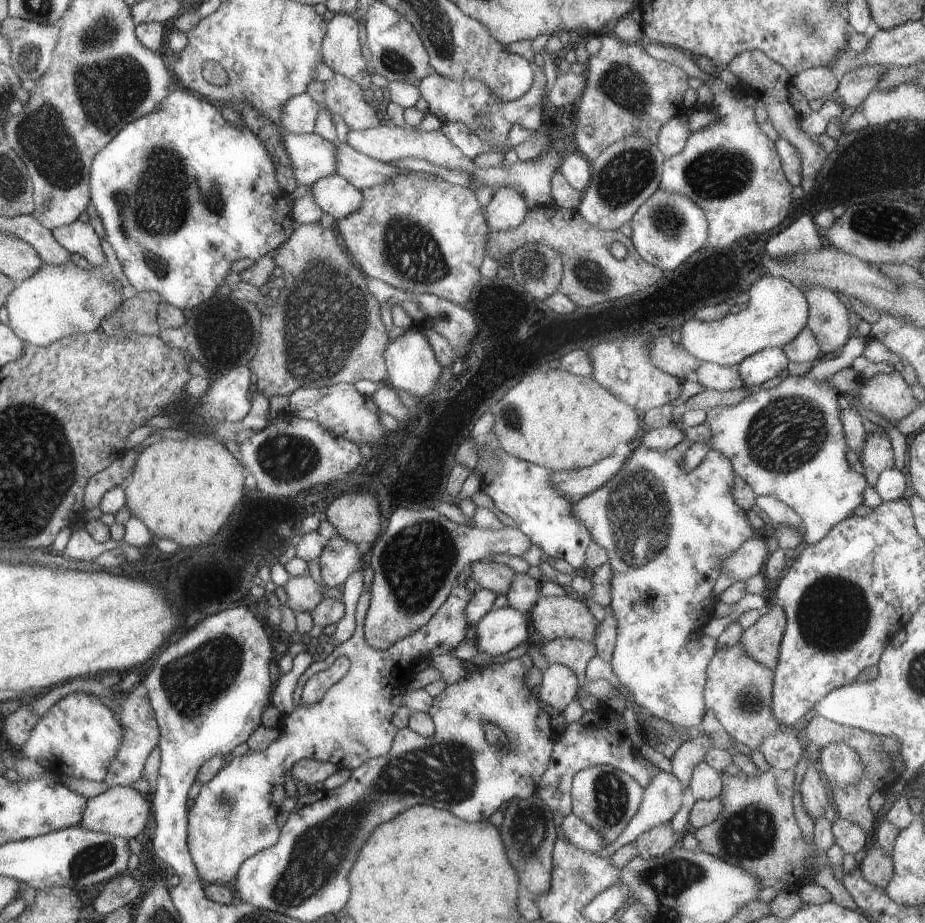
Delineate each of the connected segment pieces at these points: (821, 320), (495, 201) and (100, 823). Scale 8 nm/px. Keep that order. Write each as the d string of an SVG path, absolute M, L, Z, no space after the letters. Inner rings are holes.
M807 287L805 297L810 305L808 327L815 334L825 357L838 356L851 339L849 309L835 292Z
M502 187L495 189L485 211L491 230L505 231L524 222L528 209L526 199L514 187Z
M116 785L110 786L106 792L88 799L84 818L78 825L97 833L106 833L107 835L130 839L136 838L146 828L148 820L150 820L150 804L148 804L148 800L131 786Z

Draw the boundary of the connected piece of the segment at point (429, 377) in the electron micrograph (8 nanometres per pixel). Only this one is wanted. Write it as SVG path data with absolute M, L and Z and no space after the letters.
M416 326L408 329L394 339L385 351L385 364L389 367L389 380L386 383L391 388L405 390L422 398L434 390L442 368L438 364L439 360L434 358L433 347L429 344L429 337L425 335L425 332L416 330Z

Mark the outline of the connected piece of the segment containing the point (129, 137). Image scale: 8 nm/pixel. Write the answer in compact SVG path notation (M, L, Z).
M173 87L171 93L163 100L163 106L157 112L152 111L149 115L141 116L136 120L133 120L132 123L128 124L128 126L124 127L118 134L113 138L112 142L108 143L100 152L97 152L96 158L93 160L92 164L92 174L89 176L89 191L92 193L92 203L97 210L98 216L104 225L104 228L107 232L106 240L110 242L112 248L115 250L117 254L117 258L122 265L124 274L126 278L128 278L130 284L134 286L137 292L157 292L160 294L163 300L168 301L170 304L173 304L175 307L178 307L181 311L185 313L189 313L194 307L200 306L205 300L212 298L216 295L216 290L220 288L220 286L224 285L226 282L226 276L228 276L228 272L232 270L232 265L237 260L242 259L252 259L256 262L261 258L262 255L269 254L270 251L276 250L281 244L284 244L289 240L290 235L293 234L294 230L296 230L296 222L291 215L291 210L287 196L288 194L282 190L281 185L279 184L276 177L276 164L274 160L272 160L272 156L267 152L265 144L262 144L262 141L252 130L250 130L249 126L243 122L243 118L241 116L241 124L237 127L228 124L224 118L222 118L222 114L220 114L220 110L214 106L214 104L210 104L210 102L206 102L206 100L200 100L196 94L192 94L192 91L188 89L181 89Z

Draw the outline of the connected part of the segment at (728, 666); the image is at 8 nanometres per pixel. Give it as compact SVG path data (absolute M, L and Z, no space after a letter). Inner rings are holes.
M742 645L726 652L718 651L708 668L708 682L705 683L705 704L713 710L716 718L732 740L746 744L751 750L759 750L764 737L780 729L772 710L774 669L766 668L745 652Z

